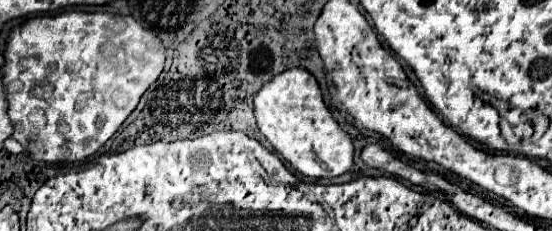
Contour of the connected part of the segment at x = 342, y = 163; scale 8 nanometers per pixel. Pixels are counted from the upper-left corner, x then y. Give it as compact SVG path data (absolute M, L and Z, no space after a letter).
M287 69L263 83L255 99L255 119L261 135L301 175L311 179L337 177L353 165L351 137L337 125L323 103L321 89L307 69Z

